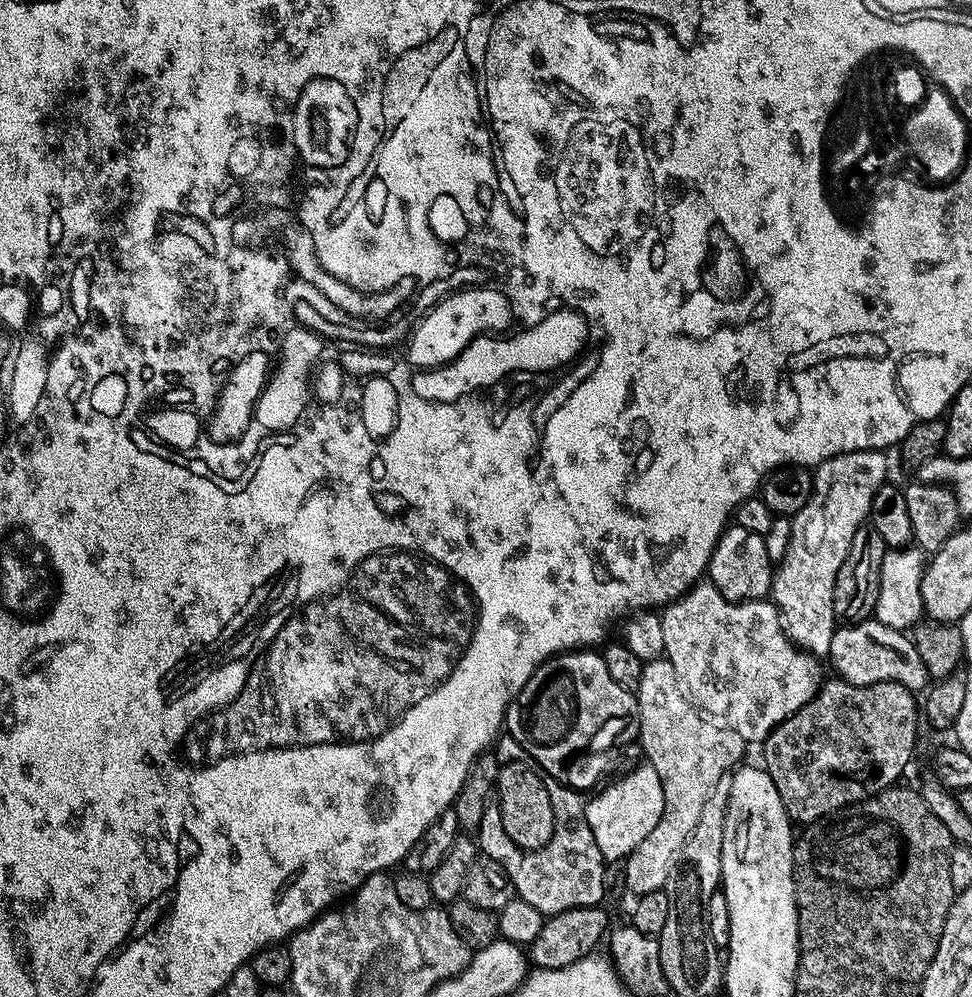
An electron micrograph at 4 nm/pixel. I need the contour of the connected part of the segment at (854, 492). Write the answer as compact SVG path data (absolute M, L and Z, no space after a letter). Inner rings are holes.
M880 450L843 452L815 465L812 493L809 494L808 501L801 506L800 516L791 517L792 533L788 536L788 548L784 556L779 557L772 574L770 600L780 613L784 631L797 648L811 652L817 658L827 657L830 638L838 627L834 614L834 578L838 578L842 562L846 562L846 554L850 550L850 542L854 542L854 534L868 520L868 511L874 502L874 494L889 479L888 460L884 456L887 455Z

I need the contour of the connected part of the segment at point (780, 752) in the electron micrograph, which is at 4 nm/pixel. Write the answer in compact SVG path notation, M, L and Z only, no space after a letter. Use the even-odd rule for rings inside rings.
M839 678L831 679L825 679L817 690L816 696L810 702L806 702L806 706L802 706L793 716L783 720L762 741L762 748L764 748L762 767L765 772L770 774L774 786L778 790L778 798L782 798L782 806L786 810L788 819L800 826L813 824L818 818L828 816L831 812L837 812L839 808L849 808L850 805L857 804L860 800L866 800L869 796L876 796L882 790L893 787L899 781L896 779L907 770L908 763L911 762L912 755L916 752L916 723L921 723L922 716L918 711L917 697L910 689L898 682L878 682L870 686L853 686Z

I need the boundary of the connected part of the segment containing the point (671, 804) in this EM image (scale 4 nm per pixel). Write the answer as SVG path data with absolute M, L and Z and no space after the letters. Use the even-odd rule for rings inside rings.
M667 662L645 663L635 697L639 708L638 743L648 755L645 756L647 763L658 770L665 791L665 809L658 826L622 864L631 895L638 897L663 889L676 855L702 814L702 802L706 802L712 787L721 783L743 761L740 759L744 756L746 741L734 730L701 715Z

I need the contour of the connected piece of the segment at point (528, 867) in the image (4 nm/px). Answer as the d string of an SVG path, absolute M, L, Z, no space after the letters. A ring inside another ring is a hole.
M541 775L541 780L544 786L546 786L546 804L550 809L550 816L552 812L552 829L551 826L547 829L546 835L548 841L540 849L523 849L522 846L516 845L510 840L510 836L506 834L506 829L502 824L502 818L500 813L495 807L490 806L486 810L486 814L482 818L478 829L478 848L485 856L489 856L494 862L498 862L504 867L504 873L510 878L512 883L512 891L522 902L530 902L530 906L534 906L534 910L538 910L546 918L549 916L557 916L559 912L565 912L566 910L574 910L575 908L595 908L601 903L600 899L604 896L604 867L606 867L606 861L602 853L599 852L598 843L594 840L594 834L591 833L590 826L587 825L587 820L584 817L585 801L580 800L581 793L576 790L569 790L559 781L555 780L552 776Z

